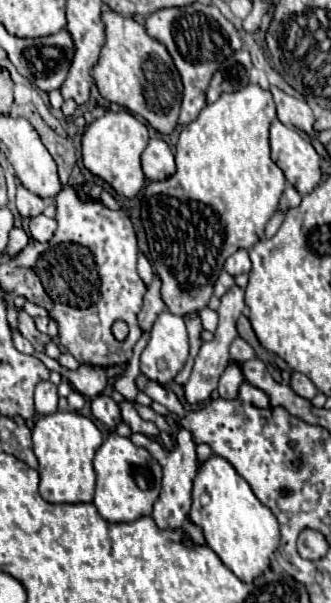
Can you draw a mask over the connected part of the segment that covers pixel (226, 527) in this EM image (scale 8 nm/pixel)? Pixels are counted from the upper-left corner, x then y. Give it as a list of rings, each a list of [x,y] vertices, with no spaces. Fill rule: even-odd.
[[[220,455],[208,457],[198,469],[192,485],[192,509],[188,521],[202,529],[206,545],[242,581],[252,581],[270,567],[270,555],[280,541],[276,517],[268,507],[262,507],[246,479]],[[202,493],[208,495],[208,501]]]

